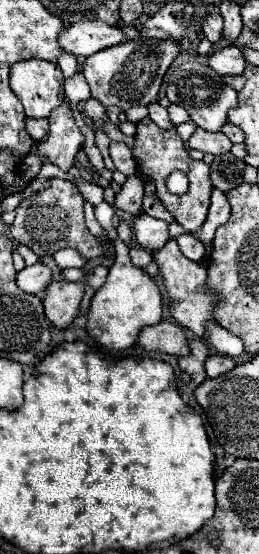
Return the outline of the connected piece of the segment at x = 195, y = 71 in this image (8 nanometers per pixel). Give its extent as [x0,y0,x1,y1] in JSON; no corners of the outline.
[167,62,237,132]

